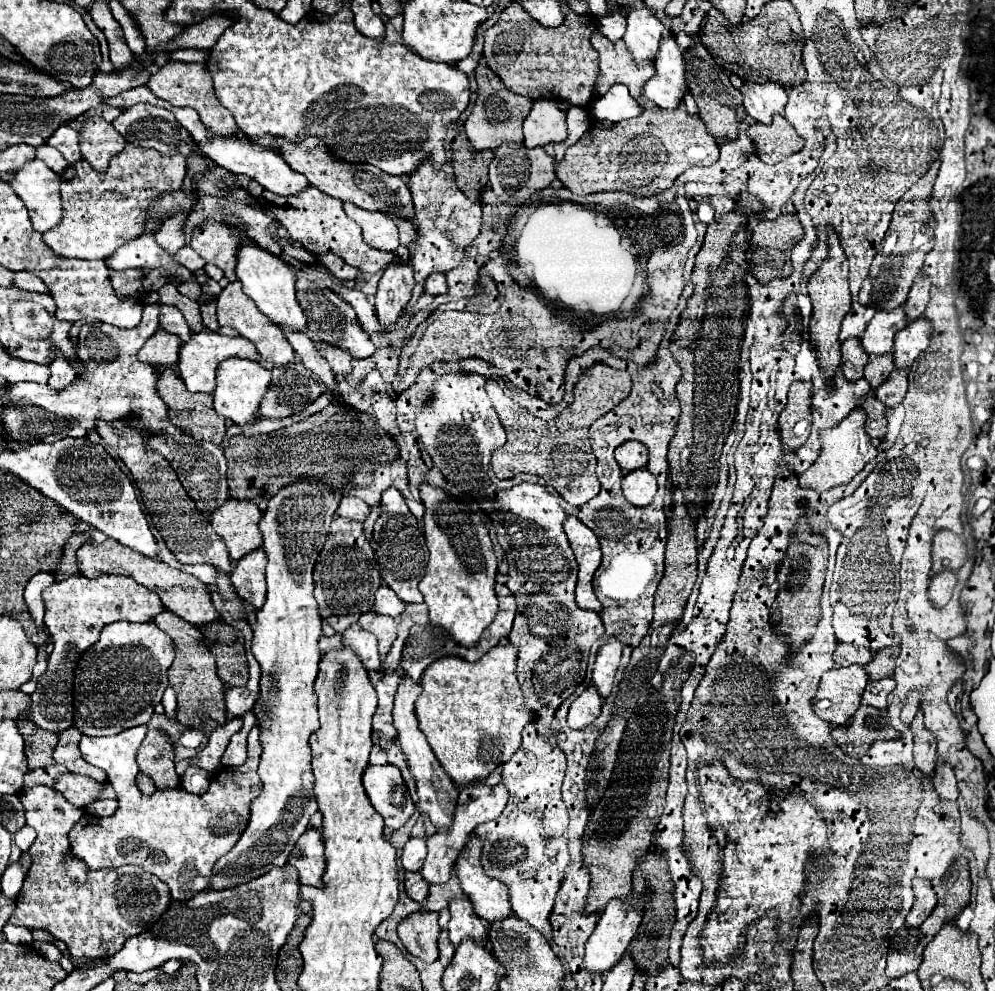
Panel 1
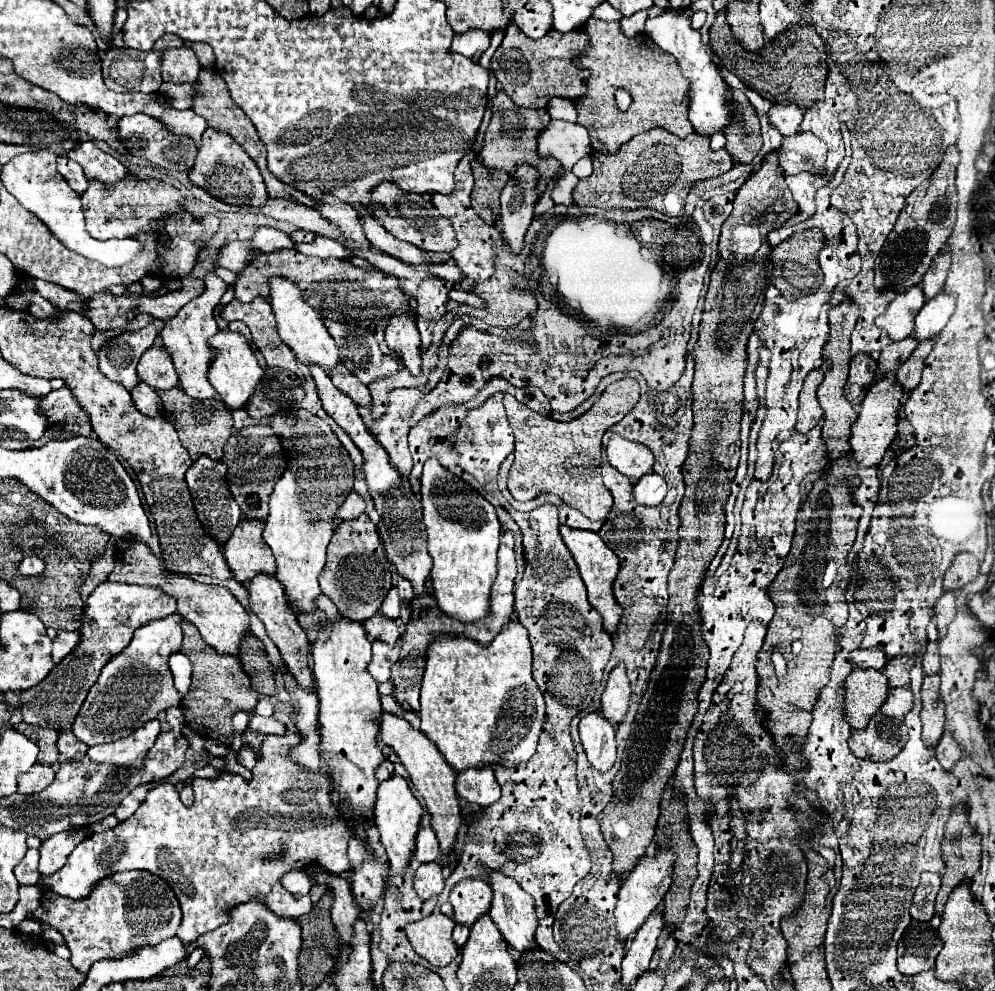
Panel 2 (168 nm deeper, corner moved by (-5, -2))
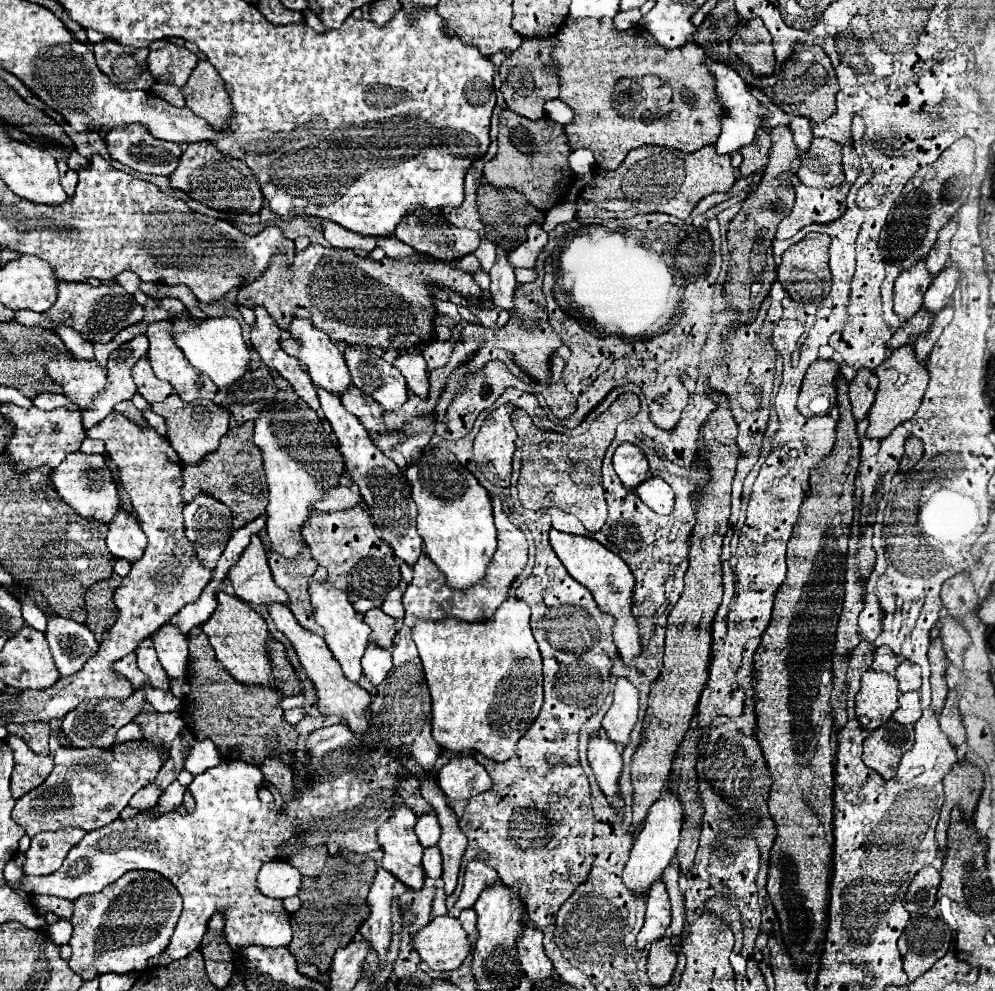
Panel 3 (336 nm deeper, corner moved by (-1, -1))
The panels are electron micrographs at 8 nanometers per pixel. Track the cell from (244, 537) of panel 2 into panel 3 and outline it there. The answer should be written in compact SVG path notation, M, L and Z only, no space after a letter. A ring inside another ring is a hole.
M252 534L250 544L232 564L228 576L236 590L236 596L252 606L264 606L266 602L288 604L288 596L276 586L272 578L268 554L258 534Z

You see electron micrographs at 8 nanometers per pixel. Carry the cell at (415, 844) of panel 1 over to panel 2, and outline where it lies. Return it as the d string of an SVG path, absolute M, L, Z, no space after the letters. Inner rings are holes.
M420 827L416 837L416 859L420 863L430 863L436 861L438 855L440 855L440 845L436 833L432 831L432 827Z

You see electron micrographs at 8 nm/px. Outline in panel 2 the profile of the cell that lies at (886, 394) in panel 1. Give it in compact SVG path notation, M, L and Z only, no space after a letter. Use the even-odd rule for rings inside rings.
M930 339L928 343L918 343L918 347L912 351L912 355L906 359L906 363L898 369L896 379L904 387L906 393L916 389L916 385L920 383L920 375L922 375L922 369L924 369L924 359L932 351L932 347L934 347L934 339Z

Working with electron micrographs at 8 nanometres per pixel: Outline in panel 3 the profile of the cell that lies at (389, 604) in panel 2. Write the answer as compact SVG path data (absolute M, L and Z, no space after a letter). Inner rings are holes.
M394 588L394 590L386 596L386 600L382 602L380 608L382 608L388 616L400 620L400 618L404 616L404 608L402 608L402 592L400 592L398 588Z

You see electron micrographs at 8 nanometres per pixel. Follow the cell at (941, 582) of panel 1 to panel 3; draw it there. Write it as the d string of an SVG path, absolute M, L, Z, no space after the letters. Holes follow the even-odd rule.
M942 612L940 640L942 640L942 644L944 644L946 658L960 666L960 654L964 652L964 646L968 646L970 636L968 636L966 630L962 628L962 624L960 624L956 618L948 616L946 612Z

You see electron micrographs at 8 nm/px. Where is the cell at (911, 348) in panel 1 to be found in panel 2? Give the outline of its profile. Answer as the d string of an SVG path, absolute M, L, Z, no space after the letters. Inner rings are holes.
M944 291L940 295L928 299L924 303L924 307L920 309L920 313L916 315L916 323L914 323L914 333L912 335L918 341L936 337L944 329L948 319L952 317L954 305L956 305L956 301L952 299L952 295L948 295Z

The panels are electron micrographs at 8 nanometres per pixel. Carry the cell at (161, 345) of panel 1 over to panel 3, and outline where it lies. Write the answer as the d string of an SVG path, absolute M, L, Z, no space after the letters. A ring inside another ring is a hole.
M140 358L132 368L132 378L138 386L138 392L150 402L164 402L168 394L172 394L172 386L160 378L156 378L148 358Z

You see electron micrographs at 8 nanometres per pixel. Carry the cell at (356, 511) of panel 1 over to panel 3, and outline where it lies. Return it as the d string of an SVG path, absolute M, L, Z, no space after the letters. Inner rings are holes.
M336 488L336 490L330 490L320 502L316 502L316 510L318 512L344 512L344 510L350 510L354 506L358 506L360 502L360 494L352 492L350 488Z

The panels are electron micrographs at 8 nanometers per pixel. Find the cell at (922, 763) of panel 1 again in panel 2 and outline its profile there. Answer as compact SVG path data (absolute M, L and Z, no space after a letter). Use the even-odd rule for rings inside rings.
M928 675L922 685L922 737L934 747L944 733L944 703L940 699L940 675Z

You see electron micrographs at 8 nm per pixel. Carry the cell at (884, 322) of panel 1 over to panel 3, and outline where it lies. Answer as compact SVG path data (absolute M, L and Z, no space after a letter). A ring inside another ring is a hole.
M924 260L918 262L916 266L912 266L912 270L904 270L894 282L894 314L902 320L910 320L922 308L922 296L928 290L930 282L932 282L932 276L928 274L928 268L924 266Z

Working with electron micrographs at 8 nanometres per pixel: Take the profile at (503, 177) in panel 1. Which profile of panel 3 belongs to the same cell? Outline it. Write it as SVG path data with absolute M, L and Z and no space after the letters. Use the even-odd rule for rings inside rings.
M508 252L502 254L492 270L490 270L490 294L496 306L504 308L504 310L512 310L512 294L516 288L516 276L514 276L514 266L510 264Z

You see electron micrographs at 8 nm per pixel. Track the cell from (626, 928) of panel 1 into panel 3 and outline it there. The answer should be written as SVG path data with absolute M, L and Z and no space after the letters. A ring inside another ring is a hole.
M666 792L660 798L660 802L656 802L650 808L648 818L644 822L644 828L634 836L632 852L630 852L630 858L628 858L626 868L622 872L622 884L634 896L646 896L646 892L650 890L650 886L654 882L662 880L662 872L666 870L666 866L670 864L670 860L672 860L672 856L676 854L676 848L678 848L680 826L682 826L682 806L676 800L676 796L672 796L670 792Z

